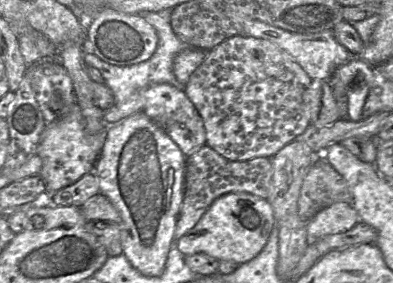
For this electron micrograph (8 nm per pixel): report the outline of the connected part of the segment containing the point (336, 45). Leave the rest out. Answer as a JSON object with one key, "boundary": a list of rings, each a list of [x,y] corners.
{"boundary":[[[259,20],[246,22],[241,35],[269,40],[285,51],[312,80],[328,81],[334,71],[355,56],[342,46],[332,31],[313,34],[292,33]]]}

